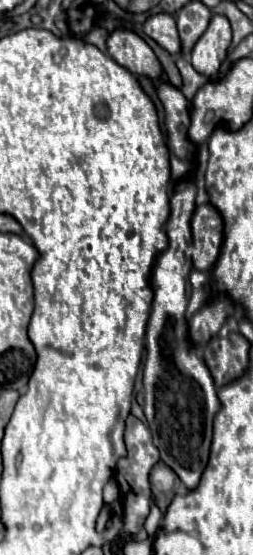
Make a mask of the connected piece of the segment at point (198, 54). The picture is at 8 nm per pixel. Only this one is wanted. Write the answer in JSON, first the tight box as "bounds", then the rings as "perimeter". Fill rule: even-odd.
{"bounds":[191,16,231,76],"perimeter":[[[213,16],[207,30],[195,42],[191,50],[191,64],[203,76],[213,76],[221,62],[227,58],[231,44],[231,26],[225,16]]]}

